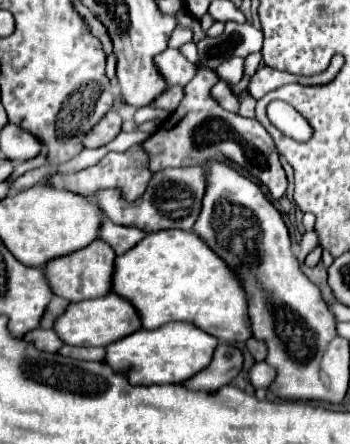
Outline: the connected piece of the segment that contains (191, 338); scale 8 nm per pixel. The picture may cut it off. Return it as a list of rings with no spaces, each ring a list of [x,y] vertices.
[[[174,322],[158,330],[138,330],[122,340],[106,346],[104,362],[116,372],[124,374],[130,384],[174,384],[184,382],[196,372],[206,368],[212,360],[212,352],[218,340],[204,330],[196,330],[186,322]]]

